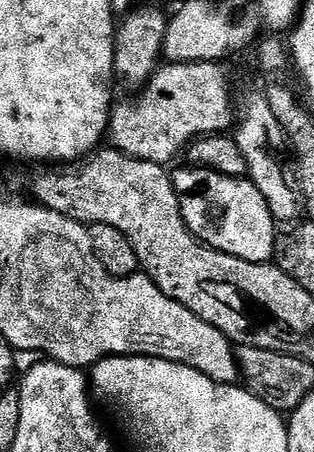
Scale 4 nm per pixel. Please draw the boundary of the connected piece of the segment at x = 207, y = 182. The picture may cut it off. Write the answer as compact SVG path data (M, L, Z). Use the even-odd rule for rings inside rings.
M185 165L185 170L172 174L172 183L180 198L180 211L190 232L200 242L218 252L226 252L235 258L250 262L272 262L276 250L276 225L278 219L272 214L267 199L255 183L244 176L222 174L219 170L209 170L206 166Z

